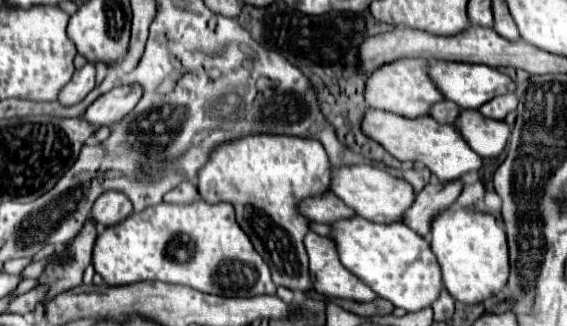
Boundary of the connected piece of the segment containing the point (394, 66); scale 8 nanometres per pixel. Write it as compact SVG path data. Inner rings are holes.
M398 59L376 69L366 83L366 103L372 109L382 109L398 113L404 117L422 117L430 113L430 105L436 105L444 99L436 83L428 75L430 61L422 59Z

